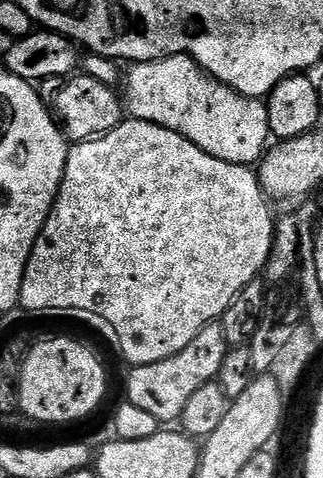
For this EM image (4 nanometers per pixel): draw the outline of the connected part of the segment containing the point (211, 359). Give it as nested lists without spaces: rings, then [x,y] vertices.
[[[207,324],[198,332],[195,340],[183,348],[183,352],[175,352],[175,356],[167,356],[167,360],[135,366],[128,371],[129,379],[125,382],[125,390],[129,393],[128,405],[151,412],[158,423],[176,423],[187,400],[191,400],[191,396],[195,396],[203,384],[214,381],[220,375],[226,353],[225,331],[220,325]]]

